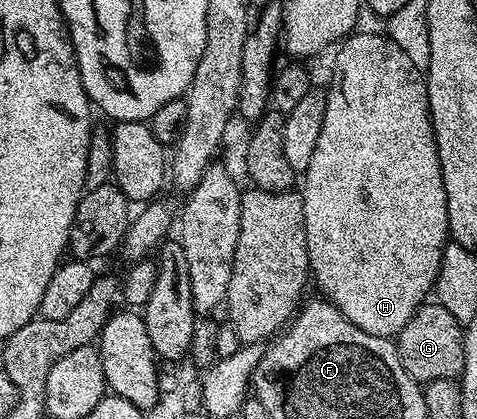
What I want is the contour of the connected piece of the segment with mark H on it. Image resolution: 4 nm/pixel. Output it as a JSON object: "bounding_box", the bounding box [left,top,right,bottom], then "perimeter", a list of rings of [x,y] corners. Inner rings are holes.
{"bounding_box":[302,31,450,339],"perimeter":[[[364,31],[361,35],[352,33],[347,36],[339,44],[340,52],[336,55],[336,68],[332,71],[332,84],[326,87],[328,100],[326,101],[326,117],[322,117],[322,133],[318,133],[318,145],[314,145],[314,157],[310,157],[310,165],[302,172],[302,183],[304,179],[304,187],[302,186],[302,194],[304,197],[304,224],[306,225],[306,249],[308,250],[308,265],[311,274],[314,276],[314,283],[320,286],[319,294],[327,299],[329,303],[333,303],[342,313],[342,317],[346,317],[346,321],[350,321],[354,325],[358,325],[358,329],[362,329],[362,333],[370,333],[374,337],[382,337],[383,339],[392,339],[400,334],[400,330],[406,325],[406,321],[410,321],[410,317],[414,317],[414,313],[426,302],[433,294],[436,286],[436,278],[438,277],[438,269],[442,265],[442,253],[450,242],[448,233],[448,210],[446,209],[446,185],[442,177],[442,165],[438,157],[438,145],[436,144],[436,134],[434,133],[434,125],[432,124],[432,114],[428,108],[428,85],[426,82],[425,72],[419,71],[414,67],[413,62],[406,57],[406,54],[389,39],[387,34],[380,33],[375,35],[372,31]]]}

